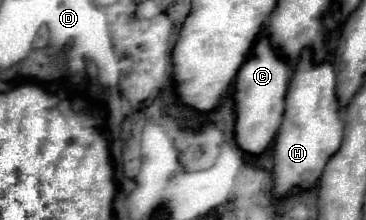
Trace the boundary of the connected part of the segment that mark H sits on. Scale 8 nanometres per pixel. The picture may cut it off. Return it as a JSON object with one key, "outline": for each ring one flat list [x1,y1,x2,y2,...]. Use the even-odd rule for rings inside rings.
{"outline":[[304,50,290,80,284,120,274,140,272,196,284,198,292,192,292,188,302,188,302,190,314,188,318,176,326,166,326,160,330,160,330,156,338,152,342,140,342,112,334,96,334,88,336,88,336,74,332,64,324,62,320,66,314,66,312,52]]}

